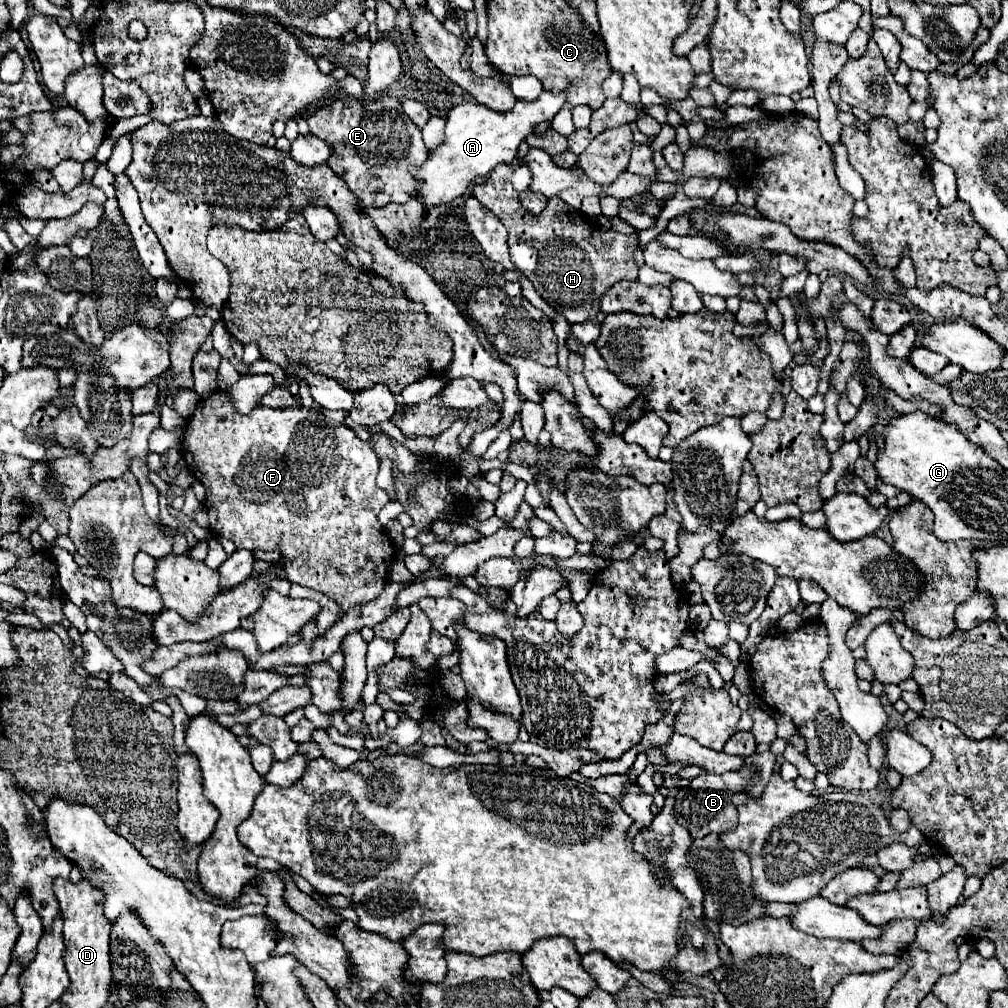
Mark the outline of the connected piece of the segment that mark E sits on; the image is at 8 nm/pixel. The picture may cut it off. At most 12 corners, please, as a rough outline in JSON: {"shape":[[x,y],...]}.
{"shape":[[390,96],[308,118],[364,206],[416,196],[428,150]]}

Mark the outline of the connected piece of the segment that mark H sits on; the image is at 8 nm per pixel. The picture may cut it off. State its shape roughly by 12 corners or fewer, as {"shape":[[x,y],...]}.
{"shape":[[496,166],[474,186],[510,258],[570,324],[638,280],[636,236],[562,198],[534,216]]}

